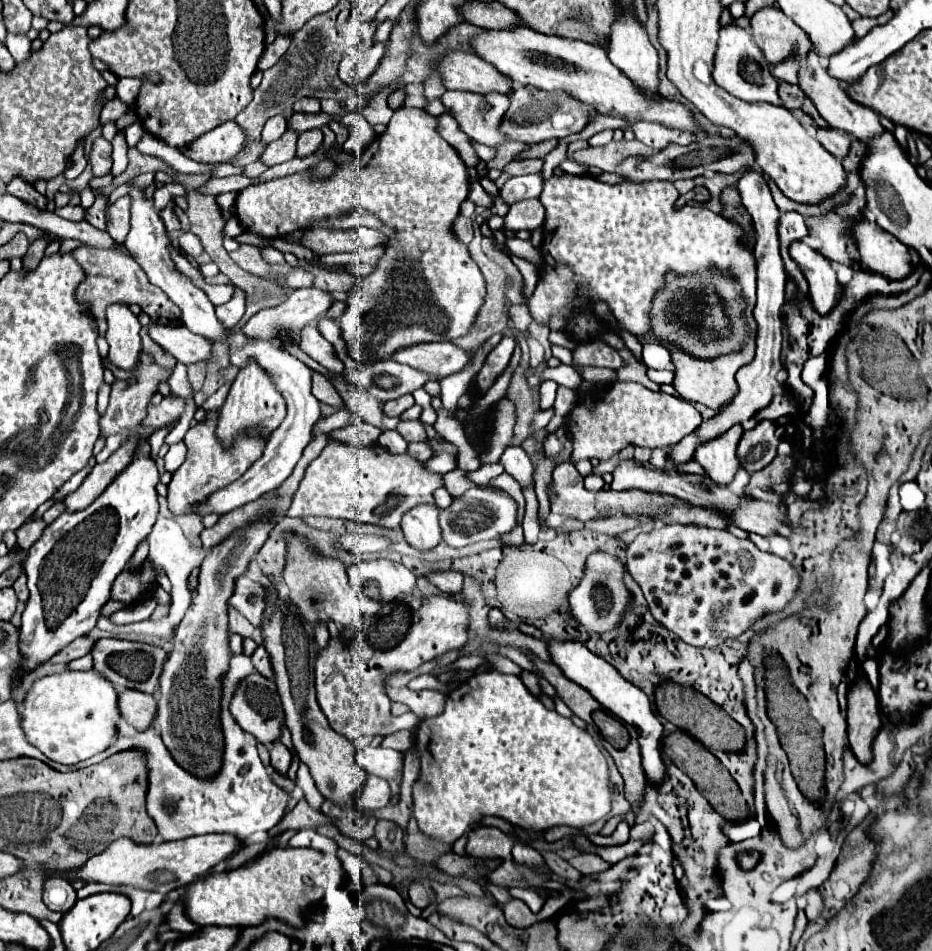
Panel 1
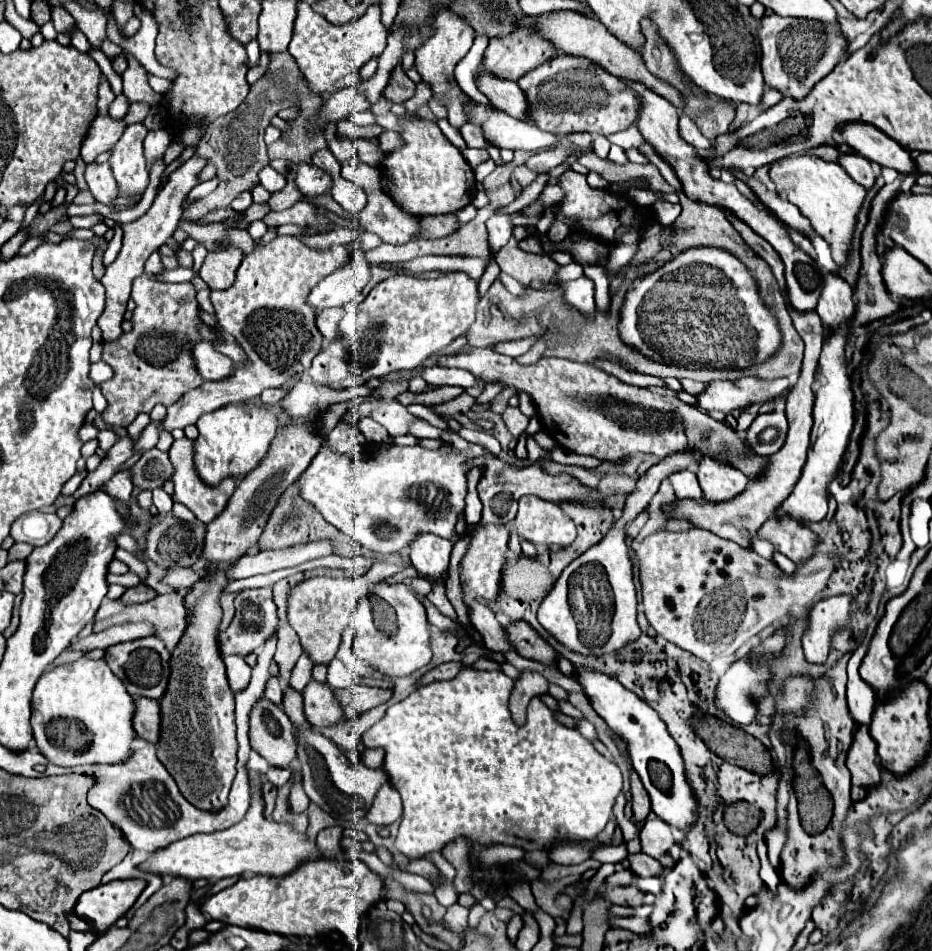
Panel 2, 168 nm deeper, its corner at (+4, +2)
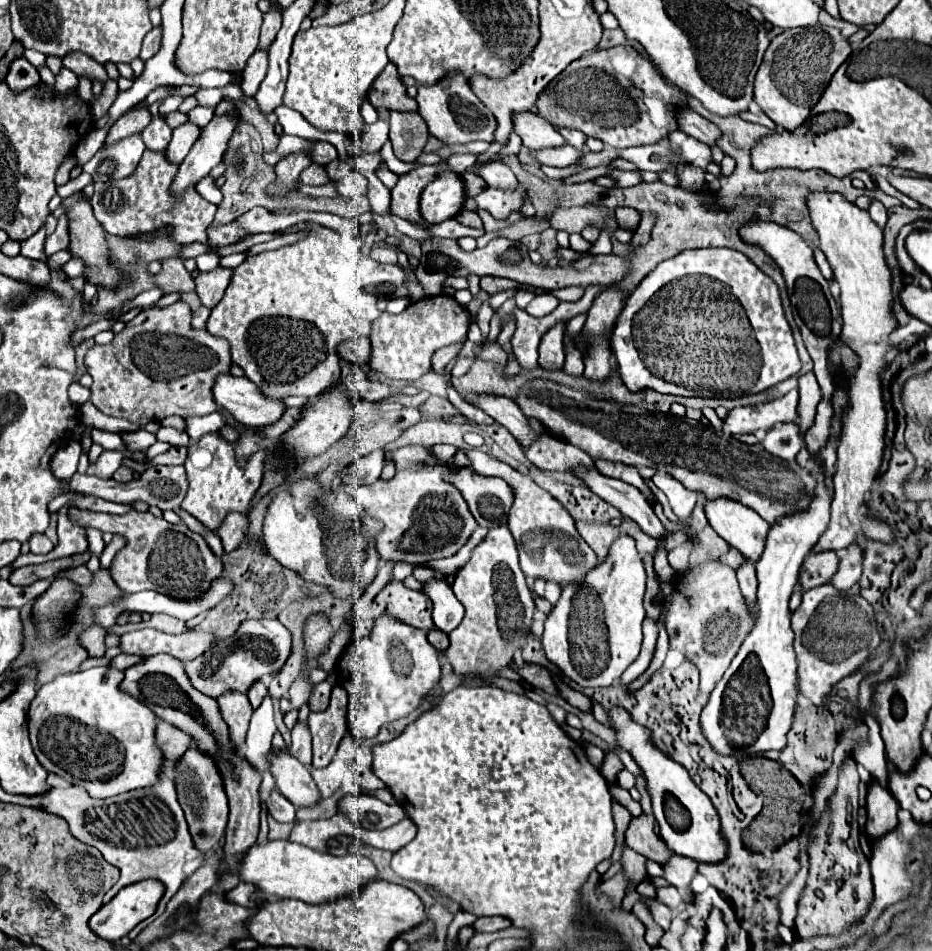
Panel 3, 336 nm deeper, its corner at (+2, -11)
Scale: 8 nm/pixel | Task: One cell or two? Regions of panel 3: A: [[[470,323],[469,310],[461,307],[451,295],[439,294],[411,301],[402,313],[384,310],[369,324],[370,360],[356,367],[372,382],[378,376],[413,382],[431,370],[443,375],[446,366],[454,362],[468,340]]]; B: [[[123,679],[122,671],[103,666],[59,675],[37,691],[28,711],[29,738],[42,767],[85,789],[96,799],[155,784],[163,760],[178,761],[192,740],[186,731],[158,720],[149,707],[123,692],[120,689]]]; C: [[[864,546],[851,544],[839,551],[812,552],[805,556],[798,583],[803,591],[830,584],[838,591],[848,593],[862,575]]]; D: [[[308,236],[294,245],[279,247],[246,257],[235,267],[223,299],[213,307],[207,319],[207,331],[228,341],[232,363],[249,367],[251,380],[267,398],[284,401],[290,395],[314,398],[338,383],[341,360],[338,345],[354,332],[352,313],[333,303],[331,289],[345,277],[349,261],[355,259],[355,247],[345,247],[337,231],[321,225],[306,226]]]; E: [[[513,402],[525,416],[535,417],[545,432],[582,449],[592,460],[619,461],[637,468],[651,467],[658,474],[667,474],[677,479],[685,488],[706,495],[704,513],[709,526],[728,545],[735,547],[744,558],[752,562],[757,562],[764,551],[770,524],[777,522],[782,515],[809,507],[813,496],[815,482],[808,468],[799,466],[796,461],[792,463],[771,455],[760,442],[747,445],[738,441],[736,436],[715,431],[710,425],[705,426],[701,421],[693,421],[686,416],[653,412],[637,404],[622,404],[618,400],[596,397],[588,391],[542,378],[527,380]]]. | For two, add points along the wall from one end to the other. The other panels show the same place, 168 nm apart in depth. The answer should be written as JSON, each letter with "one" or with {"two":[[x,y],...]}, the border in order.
{"A":{"two":[[462,343],[457,342],[439,348],[430,359],[433,369]]},"B":{"two":[[158,720],[155,726],[154,738],[155,744],[164,758]]},"C":{"two":[[836,552],[837,567],[828,580],[829,583]]},"D":"one","E":{"two":[[707,498],[716,498],[718,496],[735,498],[750,506],[769,524]]}}

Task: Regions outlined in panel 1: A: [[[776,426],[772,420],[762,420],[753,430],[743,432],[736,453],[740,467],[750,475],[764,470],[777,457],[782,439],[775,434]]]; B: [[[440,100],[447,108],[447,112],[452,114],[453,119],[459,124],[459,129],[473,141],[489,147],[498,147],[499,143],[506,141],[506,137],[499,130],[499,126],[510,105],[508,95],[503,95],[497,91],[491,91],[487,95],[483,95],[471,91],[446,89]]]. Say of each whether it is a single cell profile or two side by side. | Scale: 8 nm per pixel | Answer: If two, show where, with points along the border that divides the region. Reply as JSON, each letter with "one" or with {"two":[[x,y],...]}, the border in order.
{"A":"one","B":"one"}

